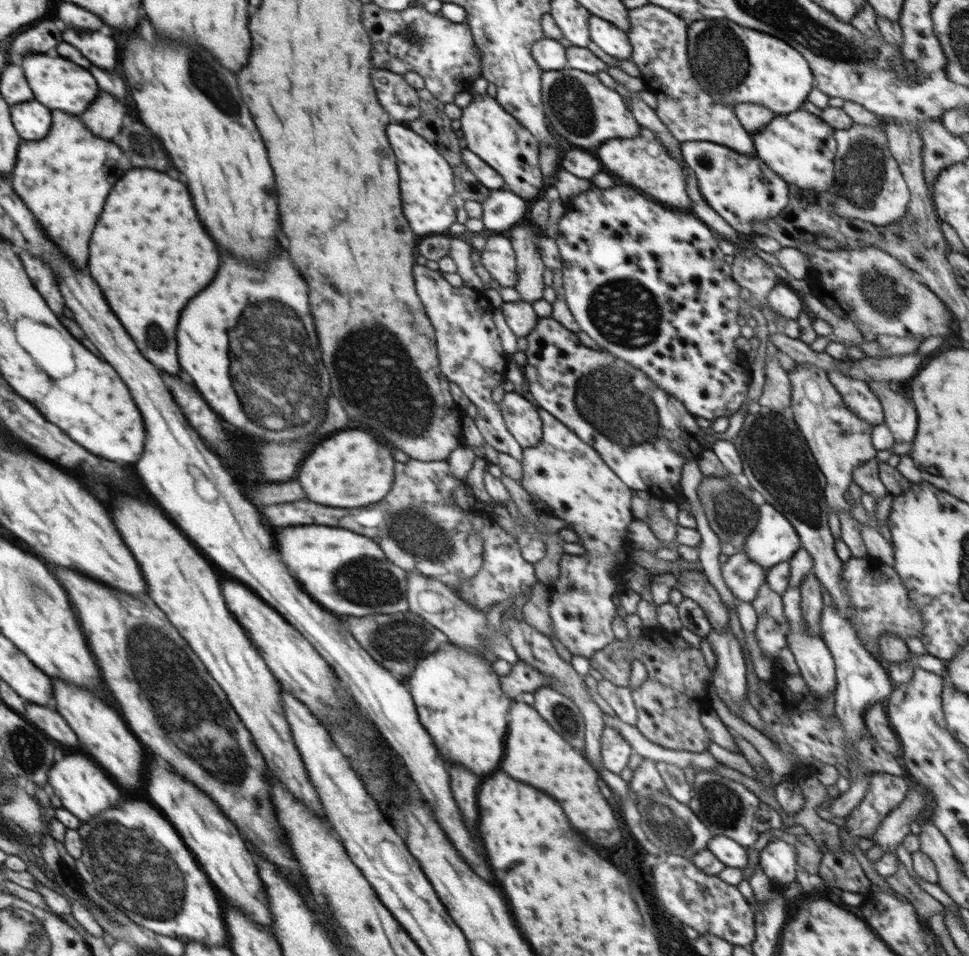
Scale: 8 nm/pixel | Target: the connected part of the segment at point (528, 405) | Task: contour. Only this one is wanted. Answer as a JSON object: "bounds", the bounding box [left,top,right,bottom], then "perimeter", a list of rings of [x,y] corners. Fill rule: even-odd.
{"bounds":[499,392,543,448],"perimeter":[[[506,392],[499,402],[508,432],[524,448],[531,448],[539,443],[543,435],[543,422],[539,417],[537,406],[521,394]]]}

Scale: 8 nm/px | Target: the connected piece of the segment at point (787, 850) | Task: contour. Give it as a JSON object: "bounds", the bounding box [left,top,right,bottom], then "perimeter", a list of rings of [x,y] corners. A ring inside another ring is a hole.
{"bounds":[759,839,796,885],"perimeter":[[[772,839],[761,850],[759,863],[772,884],[796,885],[796,848],[782,839]]]}

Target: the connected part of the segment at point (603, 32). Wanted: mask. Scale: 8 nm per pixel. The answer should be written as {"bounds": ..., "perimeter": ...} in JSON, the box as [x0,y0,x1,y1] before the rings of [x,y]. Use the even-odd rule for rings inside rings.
{"bounds":[589,15,633,61],"perimeter":[[[591,15],[589,33],[591,41],[602,48],[606,54],[613,56],[614,59],[624,61],[631,58],[633,48],[628,34],[611,22]]]}

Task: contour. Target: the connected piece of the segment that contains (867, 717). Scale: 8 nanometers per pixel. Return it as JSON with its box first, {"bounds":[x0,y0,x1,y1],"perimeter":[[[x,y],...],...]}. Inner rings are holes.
{"bounds":[864,703,901,762],"perimeter":[[[874,703],[873,706],[864,713],[864,724],[869,734],[873,736],[877,743],[880,744],[882,748],[885,748],[896,760],[901,762],[901,742],[889,723],[884,703]]]}

